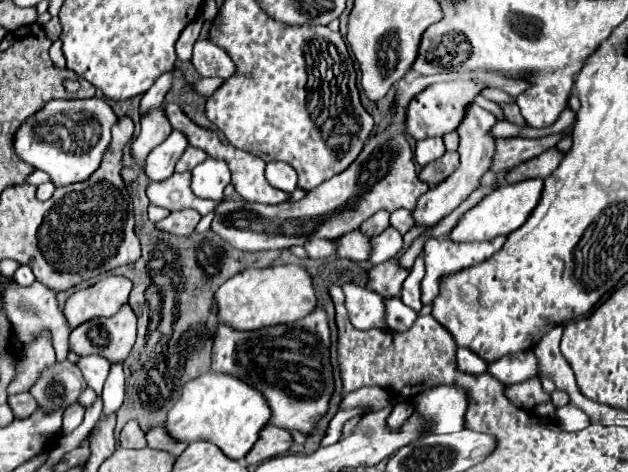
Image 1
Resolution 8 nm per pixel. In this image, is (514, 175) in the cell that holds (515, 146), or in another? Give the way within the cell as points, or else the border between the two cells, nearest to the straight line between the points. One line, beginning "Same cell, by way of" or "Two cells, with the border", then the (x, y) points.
Two cells, with the border (508, 171), (524, 161), (538, 157), (538, 155), (541, 155), (548, 149), (557, 147)

